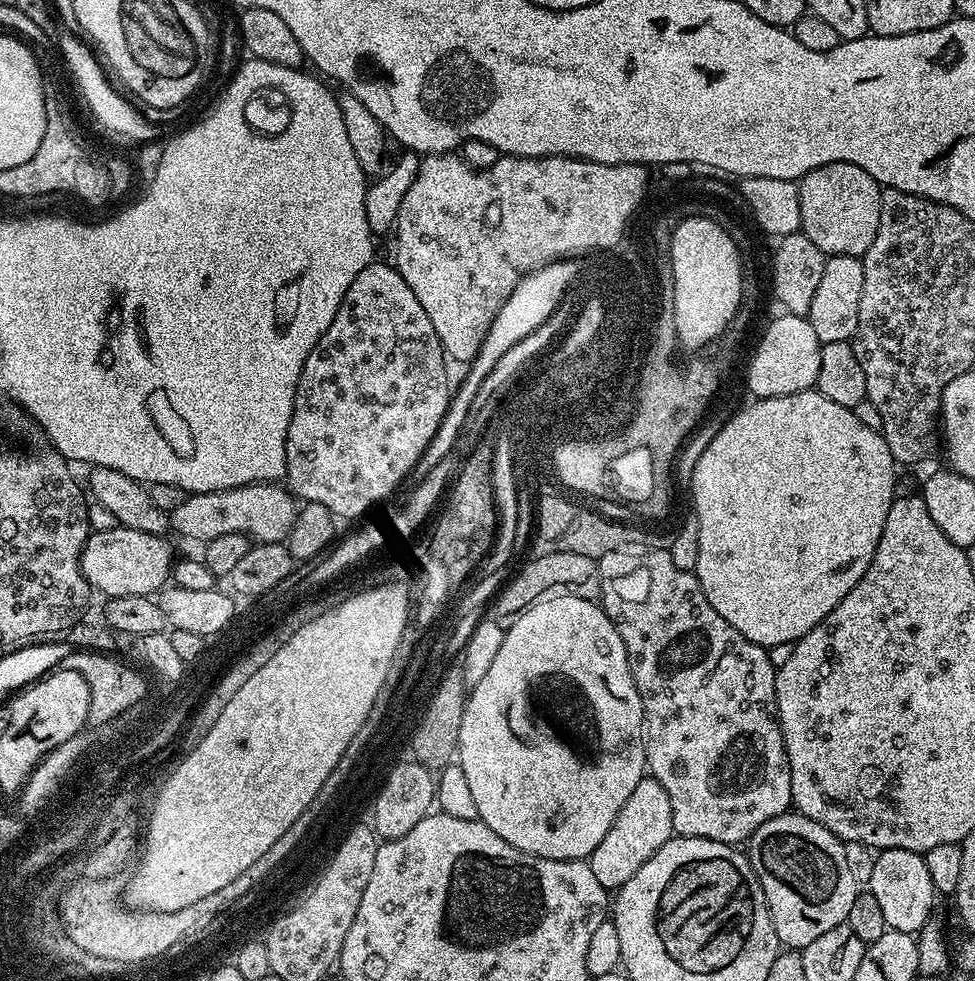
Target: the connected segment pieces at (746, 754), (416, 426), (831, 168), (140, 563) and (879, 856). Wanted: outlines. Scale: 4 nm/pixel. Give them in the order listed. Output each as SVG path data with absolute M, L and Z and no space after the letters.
M640 550L635 554L611 552L601 556L598 563L600 566L602 607L605 614L615 622L618 634L626 646L630 674L634 678L634 686L642 698L644 731L648 750L647 771L662 786L662 790L666 790L666 794L670 794L672 830L675 835L710 838L714 842L740 846L747 841L754 830L758 830L758 826L762 826L762 822L775 816L781 816L783 812L789 811L792 804L788 755L784 749L784 739L780 733L780 722L776 719L777 665L772 664L771 658L768 657L771 656L769 649L742 638L742 634L738 634L738 630L734 630L734 626L730 626L730 622L726 622L726 618L722 618L722 614L718 614L718 610L714 610L714 606L710 606L695 571L678 570L678 566L674 566L672 561L671 551L644 551L648 550Z
M373 262L367 264L350 282L350 288L342 298L342 306L338 306L338 314L334 314L334 322L326 326L322 338L310 350L306 362L302 366L302 374L296 380L296 393L294 394L294 410L292 417L288 420L288 429L286 430L286 477L287 487L290 489L292 496L299 498L301 501L310 504L321 504L330 510L332 515L337 518L352 520L355 516L360 516L363 512L371 510L375 504L380 504L406 477L411 473L412 467L422 458L426 446L434 438L442 418L452 401L453 385L448 385L448 367L449 361L444 354L444 347L440 345L438 334L434 334L434 326L430 323L430 318L426 310L422 310L422 302L406 286L402 274L396 272L391 263L379 264Z
M846 162L823 164L798 181L798 202L802 202L802 220L800 231L824 252L825 257L830 256L858 256L863 257L866 250L870 250L870 242L874 242L874 234L878 234L878 218L880 217L880 193L882 185L862 166L854 166Z
M122 527L92 532L87 542L84 543L84 549L80 555L82 574L88 579L89 589L96 591L97 588L104 595L104 598L114 596L152 596L159 593L169 583L174 563L172 548L164 539L163 535L155 536L142 530L130 530Z
M885 848L875 853L876 861L868 872L867 891L882 909L887 927L893 932L919 933L933 919L932 903L938 900L934 882L926 871L926 862L919 852L901 848Z

